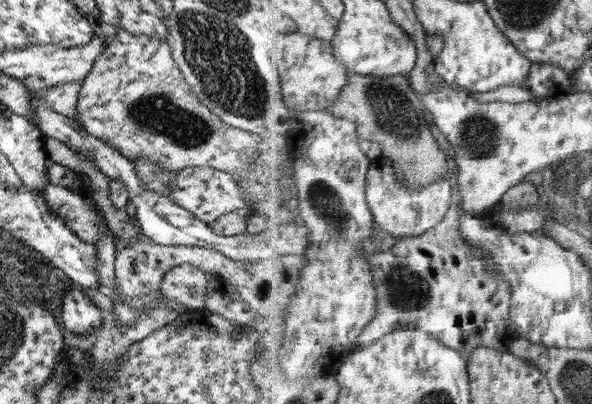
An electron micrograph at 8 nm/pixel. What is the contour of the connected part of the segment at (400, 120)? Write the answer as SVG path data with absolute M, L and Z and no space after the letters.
M350 72L346 88L328 108L335 117L355 122L360 139L379 142L384 155L395 162L398 176L409 189L427 187L441 179L448 170L446 156L440 150L440 138L432 134L428 111L424 99L411 85L408 74L379 77L354 72Z

